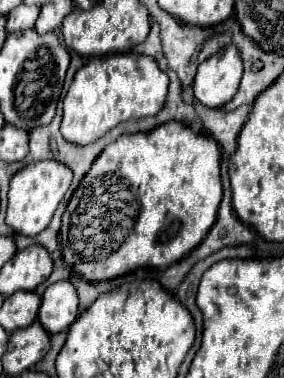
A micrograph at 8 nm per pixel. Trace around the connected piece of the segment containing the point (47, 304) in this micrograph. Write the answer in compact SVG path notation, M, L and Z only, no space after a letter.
M60 280L44 290L38 322L50 334L64 332L78 316L78 294L70 280Z

